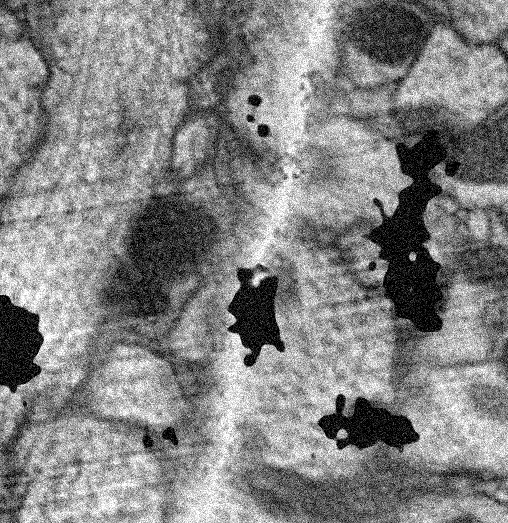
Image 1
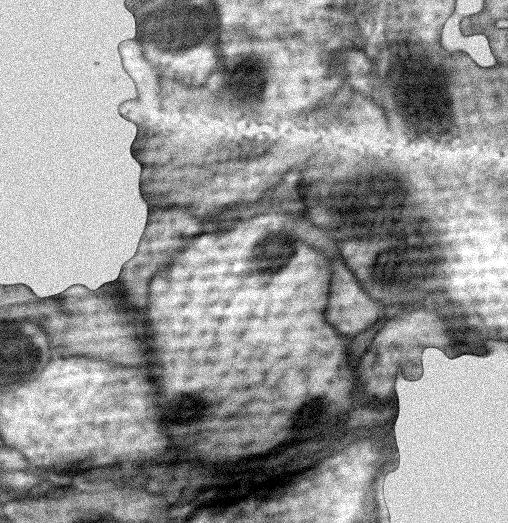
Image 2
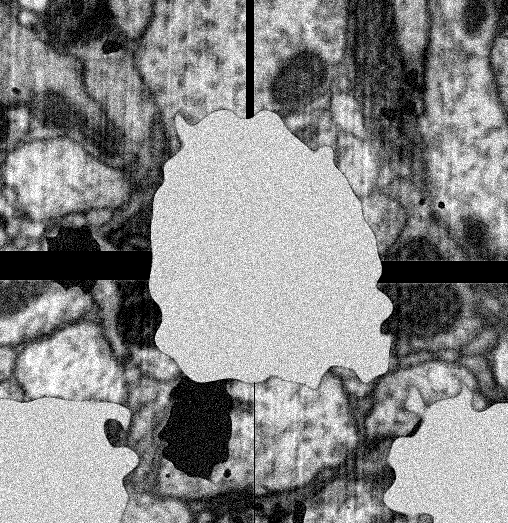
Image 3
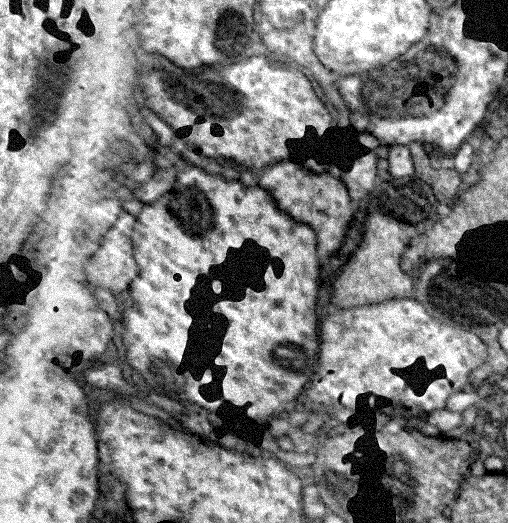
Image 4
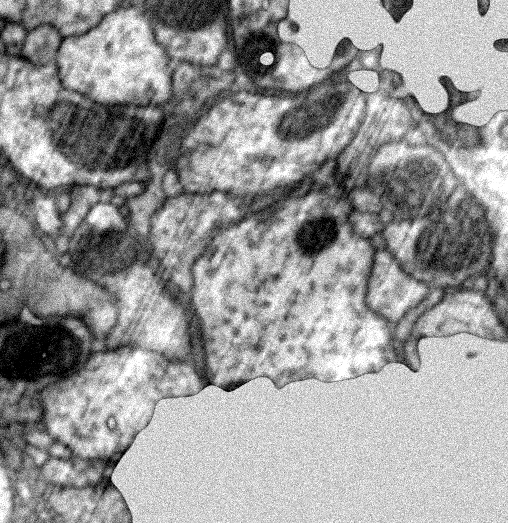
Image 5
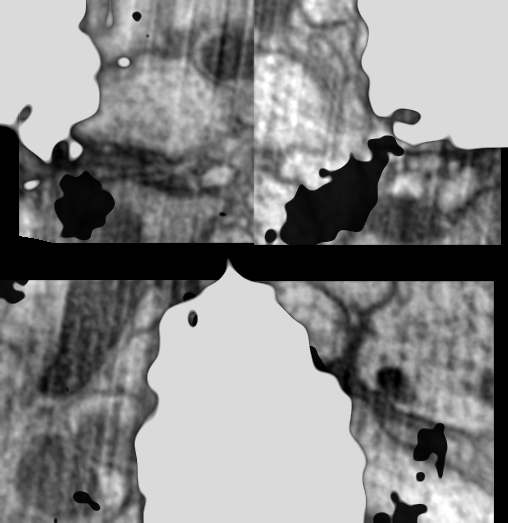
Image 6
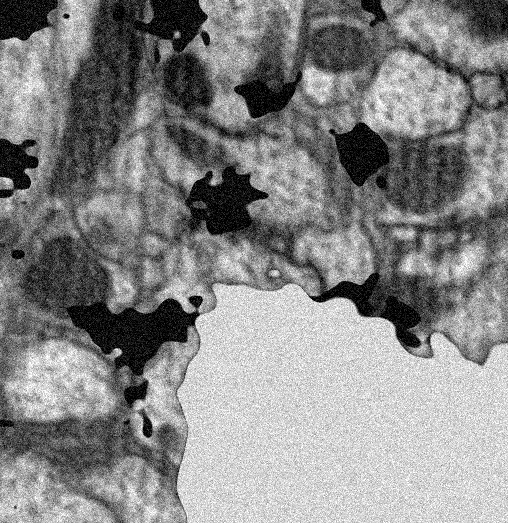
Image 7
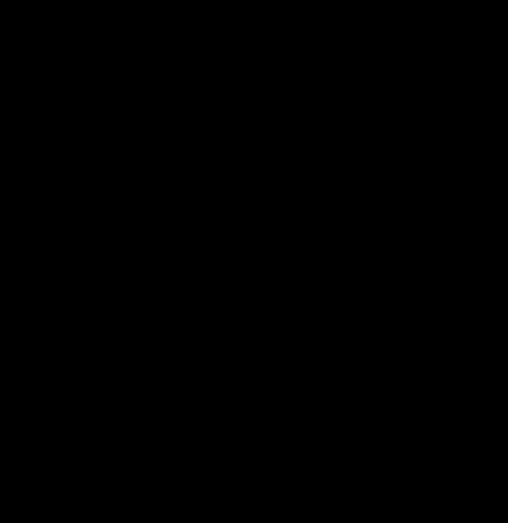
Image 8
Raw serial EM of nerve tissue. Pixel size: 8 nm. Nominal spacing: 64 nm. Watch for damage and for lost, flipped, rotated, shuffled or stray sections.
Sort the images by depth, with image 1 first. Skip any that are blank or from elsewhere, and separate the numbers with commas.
1, 4, 2, 5, 6, 7, 3

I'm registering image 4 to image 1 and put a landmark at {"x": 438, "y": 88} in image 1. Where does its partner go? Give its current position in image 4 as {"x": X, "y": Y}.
{"x": 356, "y": 25}

